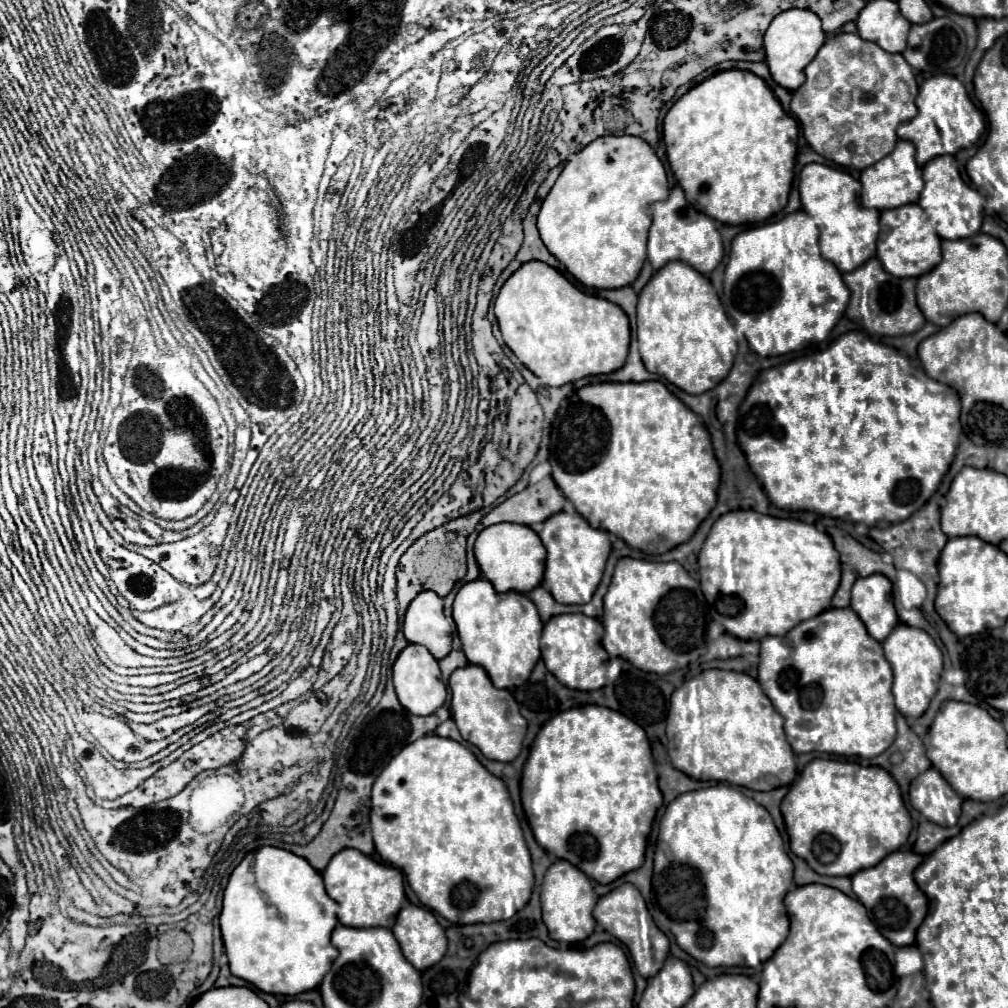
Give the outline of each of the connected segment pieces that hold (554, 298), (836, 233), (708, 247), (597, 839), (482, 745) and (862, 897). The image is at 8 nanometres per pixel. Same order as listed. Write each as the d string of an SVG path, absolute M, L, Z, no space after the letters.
M529 261L521 265L501 287L495 299L495 317L505 345L515 353L515 357L535 373L543 385L561 387L589 375L609 375L623 367L630 346L630 324L623 309L611 301L589 297L579 291L567 277L557 269L541 261Z
M809 163L799 176L799 194L803 211L819 227L819 253L831 261L841 273L853 271L867 259L875 257L875 241L879 233L879 211L865 209L859 203L861 183L847 171L827 165Z
M675 187L665 201L653 203L651 207L653 207L653 225L649 229L647 259L653 271L659 271L669 261L683 261L701 275L709 275L723 259L723 243L715 227L715 221L703 215L701 211L693 209L687 203L681 187Z
M585 705L555 715L555 719L541 727L531 745L529 759L523 767L521 802L539 847L579 867L597 883L607 885L639 869L643 865L653 821L663 803L645 731L623 713L599 705Z
M467 665L461 669L455 669L451 679L451 717L457 723L457 729L461 737L493 761L509 763L521 753L521 743L527 731L527 721L519 713L519 705L513 699L509 691L493 687L493 683L487 679L487 673L483 667Z
M895 851L895 853L889 853L875 867L863 869L851 877L853 891L857 899L871 913L875 927L881 931L883 937L887 937L897 947L915 943L917 927L927 915L927 897L923 895L923 891L919 891L919 887L913 881L913 871L921 861L923 857L915 855L913 851Z

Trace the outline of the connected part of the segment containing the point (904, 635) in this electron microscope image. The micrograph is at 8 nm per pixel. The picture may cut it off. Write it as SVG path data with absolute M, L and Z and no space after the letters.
M899 623L895 631L891 631L891 635L883 641L883 651L895 677L893 697L895 697L897 711L907 719L921 717L927 711L929 701L935 697L939 687L939 675L943 669L943 655L939 647L925 631Z

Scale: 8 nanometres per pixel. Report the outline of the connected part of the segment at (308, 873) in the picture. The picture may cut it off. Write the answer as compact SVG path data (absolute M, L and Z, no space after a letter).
M261 847L255 853L249 853L244 860L235 867L235 871L229 877L229 883L225 887L225 897L223 897L223 909L219 915L221 921L221 933L223 933L223 945L225 945L225 953L229 957L229 967L231 973L239 979L249 981L251 985L255 985L259 991L265 993L273 993L273 995L299 995L303 991L311 991L315 987L319 987L319 983L323 981L323 975L331 969L331 963L337 959L339 951L331 945L331 931L337 925L337 903L325 893L323 887L323 879L321 875L303 859L297 857L285 849L277 849L277 847Z

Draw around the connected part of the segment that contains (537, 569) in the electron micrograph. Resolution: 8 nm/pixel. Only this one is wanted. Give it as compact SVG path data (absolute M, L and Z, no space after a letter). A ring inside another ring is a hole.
M497 523L495 527L483 529L475 541L475 559L483 577L491 581L497 593L529 593L543 581L545 551L539 535L531 527L523 527L517 523Z

